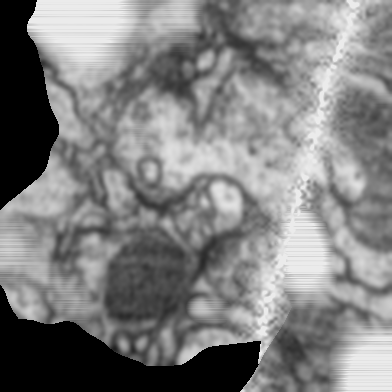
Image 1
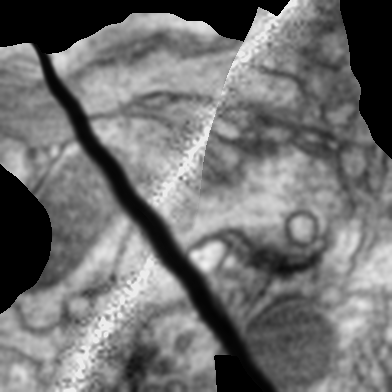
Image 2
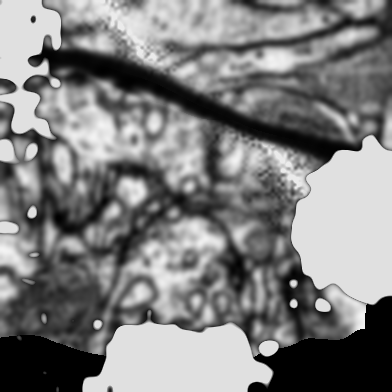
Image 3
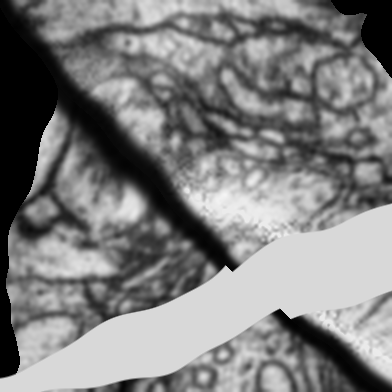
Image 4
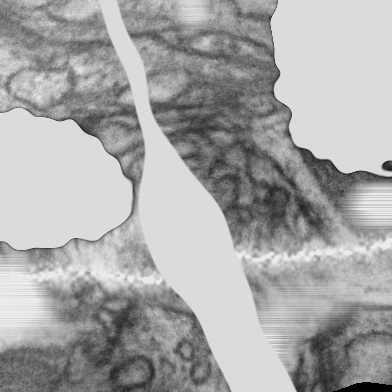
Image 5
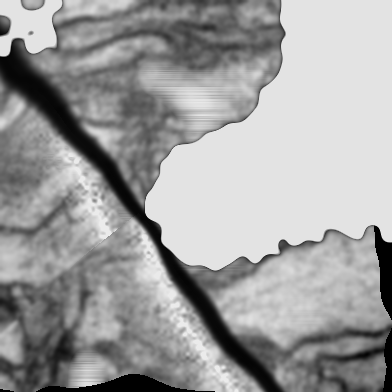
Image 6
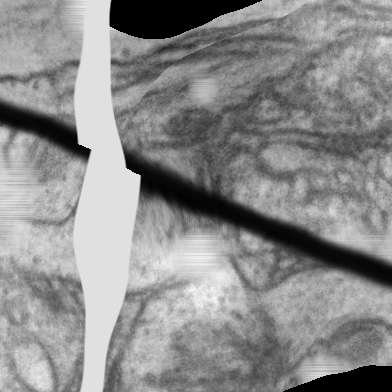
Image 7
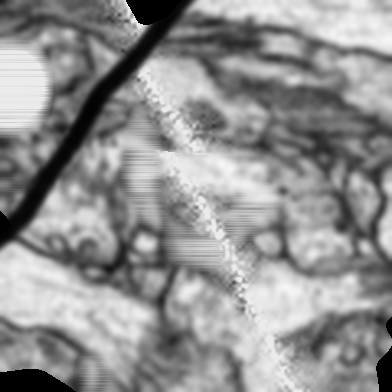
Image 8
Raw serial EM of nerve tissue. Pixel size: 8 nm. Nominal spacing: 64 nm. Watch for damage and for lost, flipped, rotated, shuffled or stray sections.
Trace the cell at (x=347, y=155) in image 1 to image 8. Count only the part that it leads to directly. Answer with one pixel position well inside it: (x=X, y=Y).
(x=285, y=180)

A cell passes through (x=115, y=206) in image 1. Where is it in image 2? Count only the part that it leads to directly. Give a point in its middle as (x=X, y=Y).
(x=344, y=240)

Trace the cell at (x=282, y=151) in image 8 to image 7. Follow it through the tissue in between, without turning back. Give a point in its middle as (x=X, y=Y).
(x=131, y=139)

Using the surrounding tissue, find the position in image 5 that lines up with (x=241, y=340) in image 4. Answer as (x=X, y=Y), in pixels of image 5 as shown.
(x=169, y=336)

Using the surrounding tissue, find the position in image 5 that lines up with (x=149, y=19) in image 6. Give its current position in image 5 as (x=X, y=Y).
(x=220, y=20)

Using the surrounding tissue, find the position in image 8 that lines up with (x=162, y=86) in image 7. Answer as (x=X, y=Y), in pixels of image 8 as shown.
(x=237, y=78)

